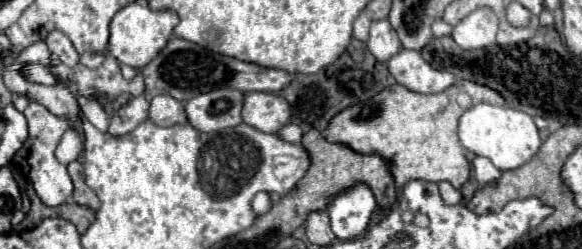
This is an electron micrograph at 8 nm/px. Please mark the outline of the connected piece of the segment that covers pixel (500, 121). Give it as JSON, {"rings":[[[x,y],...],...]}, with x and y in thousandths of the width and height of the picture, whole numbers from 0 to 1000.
{"rings":[[[820,418],[789,474],[789,562],[792,586],[820,627],[840,635],[861,691],[885,683],[905,659],[930,594],[930,546],[916,474],[878,426]]]}

